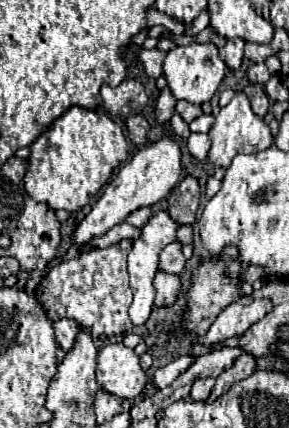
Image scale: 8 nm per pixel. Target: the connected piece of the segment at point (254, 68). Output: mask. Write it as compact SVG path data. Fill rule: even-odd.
M254 63L248 69L248 79L250 79L250 83L264 85L270 79L270 71L268 71L268 67L264 63Z

